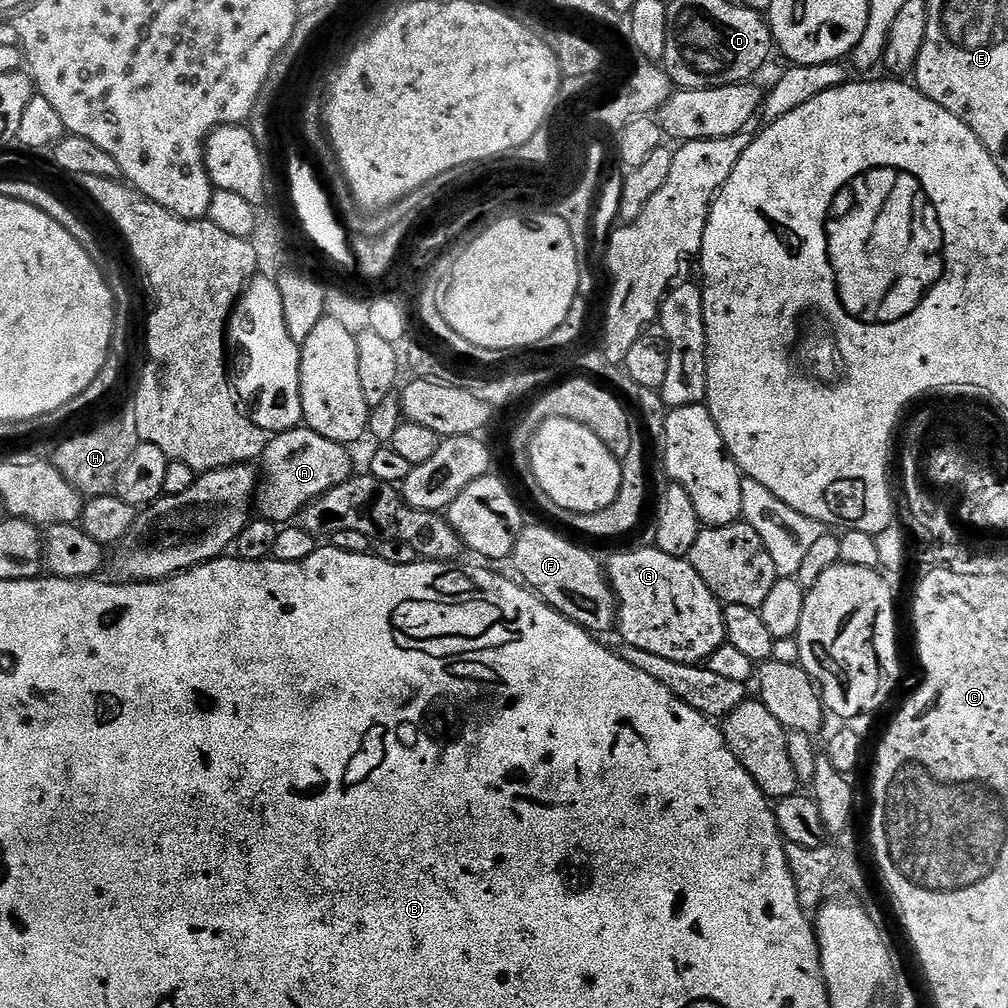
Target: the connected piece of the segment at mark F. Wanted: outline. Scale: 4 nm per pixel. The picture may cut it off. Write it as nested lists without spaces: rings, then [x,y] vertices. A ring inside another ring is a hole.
[[[531,524],[520,529],[510,557],[510,564],[516,567],[515,575],[567,620],[574,621],[593,634],[608,632],[611,628],[613,631],[618,624],[616,595],[608,583],[601,561],[599,564],[586,549],[571,544],[567,540],[569,537],[555,527],[543,528],[540,524]]]

